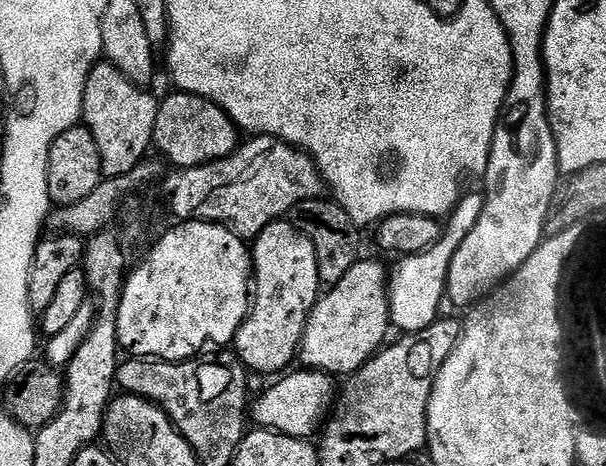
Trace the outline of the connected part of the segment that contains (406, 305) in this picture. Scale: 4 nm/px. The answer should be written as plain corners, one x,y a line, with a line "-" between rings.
466,193
460,202
450,212
446,219
439,242
427,252
418,255
402,257
396,270
392,271
389,282
389,317
390,323
403,334
426,329
436,321
441,312
439,308
444,303
449,281
451,258
456,250
475,228
485,205
484,195

